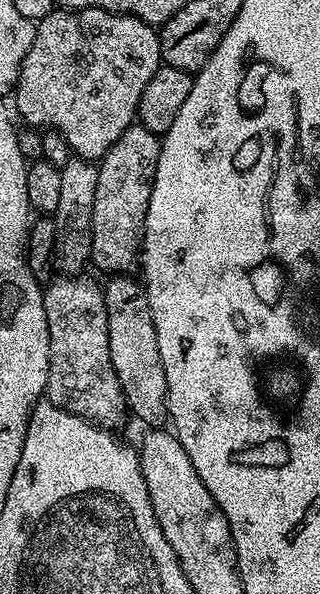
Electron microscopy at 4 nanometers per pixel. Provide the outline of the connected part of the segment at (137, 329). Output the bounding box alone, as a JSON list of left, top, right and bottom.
[102,275,170,427]

